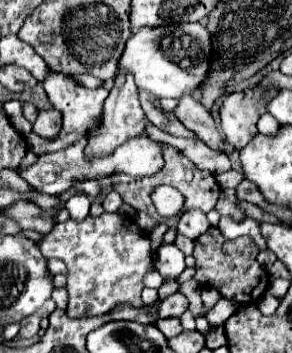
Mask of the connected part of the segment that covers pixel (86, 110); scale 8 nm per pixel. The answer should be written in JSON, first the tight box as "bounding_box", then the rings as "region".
{"bounding_box":[30,71,108,155],"region":[[[48,71],[46,79],[42,81],[44,85],[44,91],[48,95],[48,101],[52,103],[52,107],[56,111],[62,113],[62,131],[56,139],[52,141],[44,141],[40,137],[32,137],[32,147],[30,151],[40,155],[40,153],[50,153],[50,151],[60,151],[60,149],[66,149],[68,145],[76,143],[80,137],[84,137],[84,133],[96,125],[100,113],[102,113],[102,103],[104,99],[108,97],[108,91],[106,89],[88,89],[84,85],[80,85],[72,75],[66,75],[66,73],[58,73],[58,71]]]}

